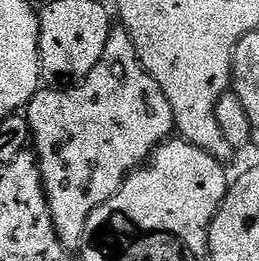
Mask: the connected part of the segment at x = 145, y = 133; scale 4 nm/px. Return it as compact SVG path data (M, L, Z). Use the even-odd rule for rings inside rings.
M118 25L111 30L108 45L96 61L96 69L65 89L40 89L24 108L30 126L32 150L38 157L38 171L42 174L42 188L46 190L48 209L52 213L54 231L63 240L77 240L84 233L88 217L108 197L120 189L132 171L139 170L154 153L154 148L175 134L172 105L164 97L164 89L144 69L132 45L132 37L126 28Z

